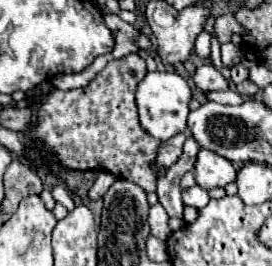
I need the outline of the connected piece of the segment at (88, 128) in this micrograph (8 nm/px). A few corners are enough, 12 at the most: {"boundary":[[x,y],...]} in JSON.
{"boundary":[[145,61],[53,89],[23,141],[65,169],[155,191],[159,141],[135,105]]}

